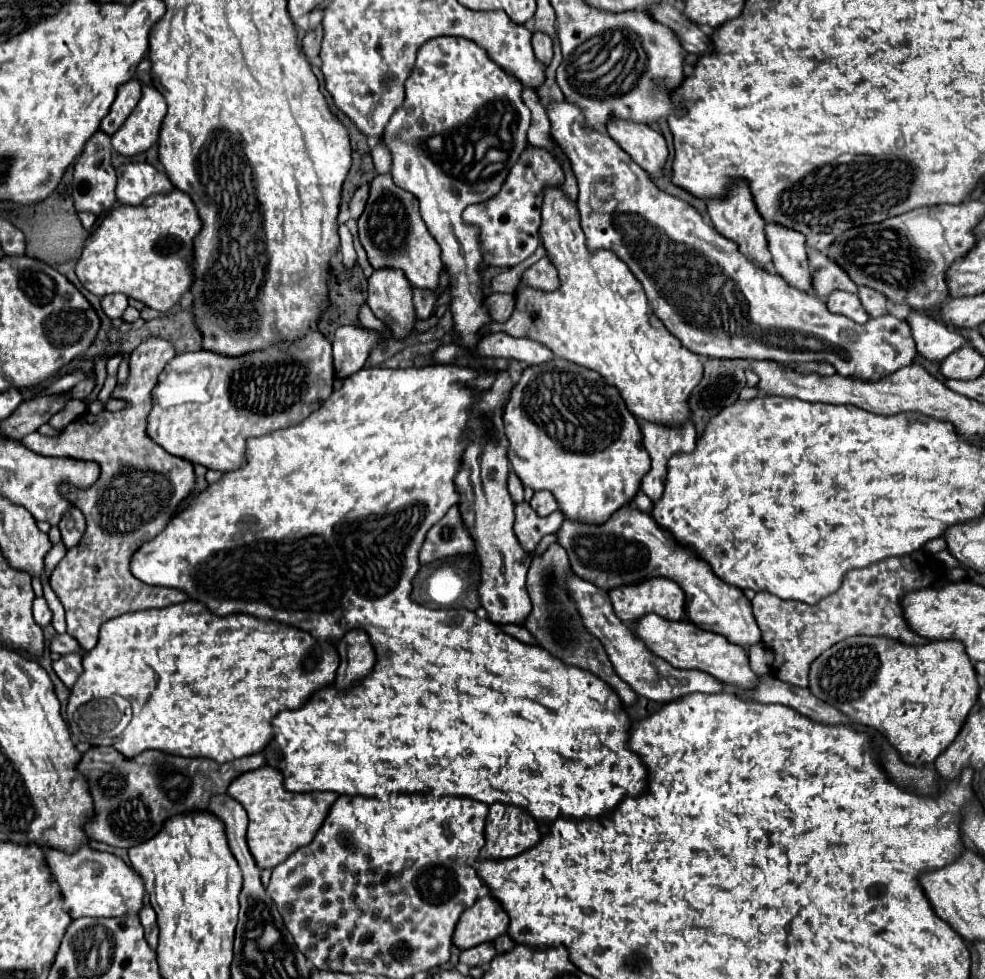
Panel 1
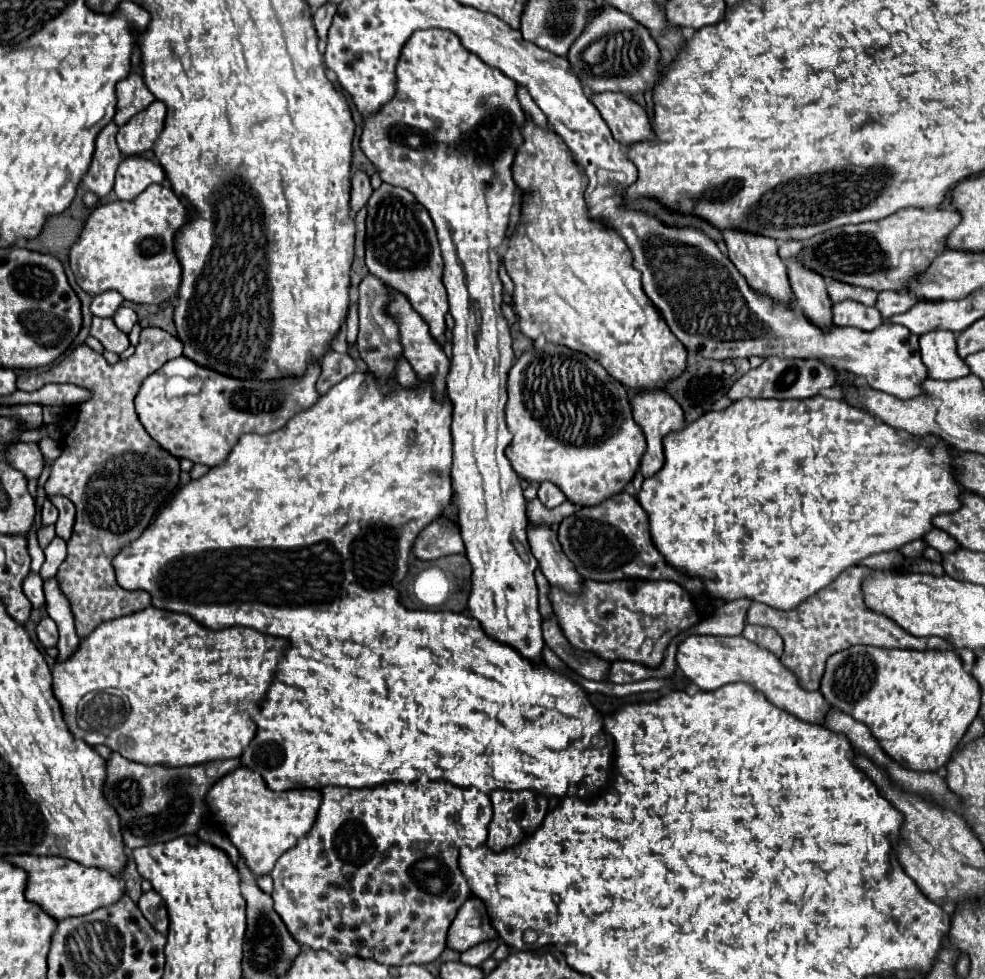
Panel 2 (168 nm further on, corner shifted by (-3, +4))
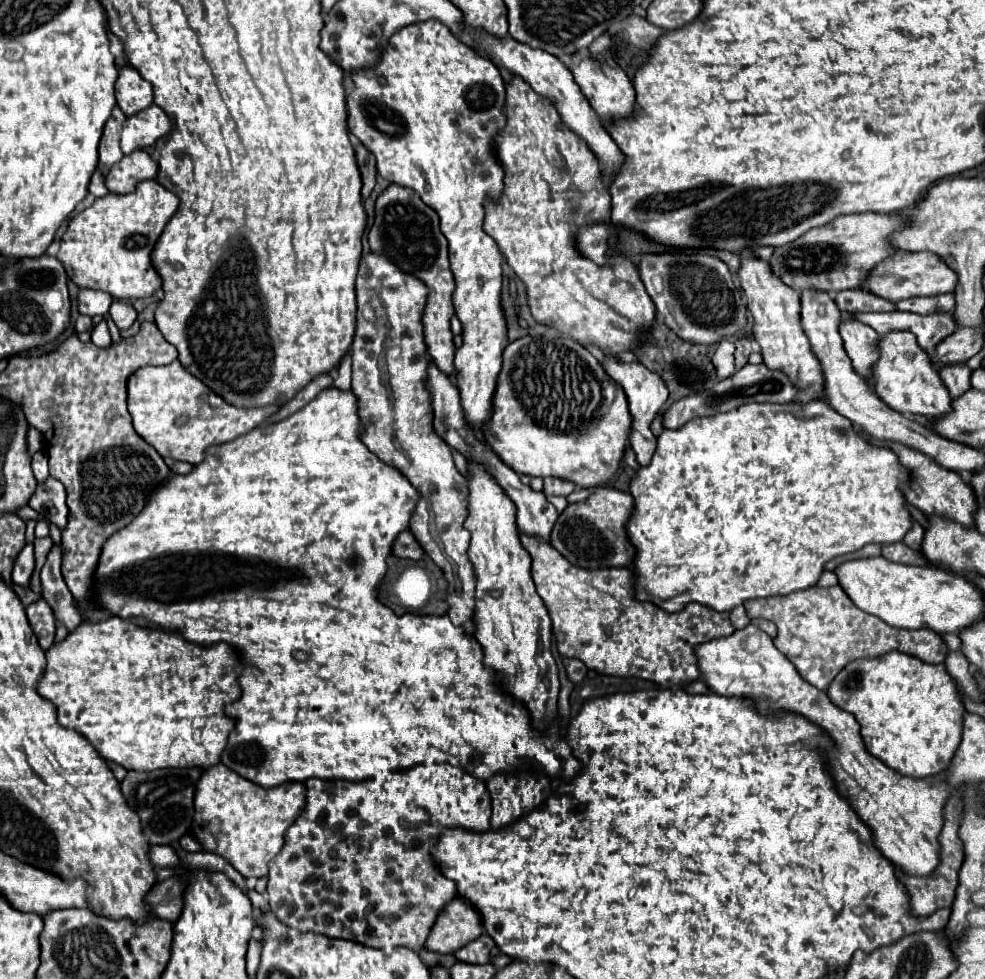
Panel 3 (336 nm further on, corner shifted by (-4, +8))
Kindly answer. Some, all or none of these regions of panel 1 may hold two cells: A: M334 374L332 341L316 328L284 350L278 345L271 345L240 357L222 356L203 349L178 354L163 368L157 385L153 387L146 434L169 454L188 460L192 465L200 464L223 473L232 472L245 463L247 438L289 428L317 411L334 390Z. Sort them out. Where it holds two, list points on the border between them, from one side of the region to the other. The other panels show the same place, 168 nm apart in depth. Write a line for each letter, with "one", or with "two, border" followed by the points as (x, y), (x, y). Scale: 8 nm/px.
A: one

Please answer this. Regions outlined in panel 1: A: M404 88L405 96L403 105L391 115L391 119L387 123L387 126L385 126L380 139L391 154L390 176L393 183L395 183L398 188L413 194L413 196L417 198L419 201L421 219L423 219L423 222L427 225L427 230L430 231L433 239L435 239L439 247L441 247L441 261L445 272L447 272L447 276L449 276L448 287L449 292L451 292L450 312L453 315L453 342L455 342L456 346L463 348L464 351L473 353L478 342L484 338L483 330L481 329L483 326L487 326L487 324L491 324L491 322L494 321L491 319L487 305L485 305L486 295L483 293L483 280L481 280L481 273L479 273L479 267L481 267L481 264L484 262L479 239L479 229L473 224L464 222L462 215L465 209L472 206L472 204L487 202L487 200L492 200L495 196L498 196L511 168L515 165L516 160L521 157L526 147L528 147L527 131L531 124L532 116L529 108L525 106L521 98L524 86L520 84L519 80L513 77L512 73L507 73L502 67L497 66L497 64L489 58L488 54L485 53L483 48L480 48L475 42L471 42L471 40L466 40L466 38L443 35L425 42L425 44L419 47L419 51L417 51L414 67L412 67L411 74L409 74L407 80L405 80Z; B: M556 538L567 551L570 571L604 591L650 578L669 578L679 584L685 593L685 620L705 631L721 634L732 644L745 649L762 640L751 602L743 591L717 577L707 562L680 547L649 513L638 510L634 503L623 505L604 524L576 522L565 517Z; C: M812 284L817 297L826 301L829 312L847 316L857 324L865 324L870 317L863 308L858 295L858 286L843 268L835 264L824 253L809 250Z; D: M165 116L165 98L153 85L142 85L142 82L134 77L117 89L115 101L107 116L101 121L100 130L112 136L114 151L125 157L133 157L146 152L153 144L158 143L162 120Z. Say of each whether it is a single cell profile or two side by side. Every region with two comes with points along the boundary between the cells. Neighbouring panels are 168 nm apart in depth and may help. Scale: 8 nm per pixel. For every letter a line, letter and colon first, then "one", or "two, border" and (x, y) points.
A: one
B: one
C: two, border (857, 293), (837, 289), (826, 300)
D: two, border (142, 85), (138, 102), (112, 135)

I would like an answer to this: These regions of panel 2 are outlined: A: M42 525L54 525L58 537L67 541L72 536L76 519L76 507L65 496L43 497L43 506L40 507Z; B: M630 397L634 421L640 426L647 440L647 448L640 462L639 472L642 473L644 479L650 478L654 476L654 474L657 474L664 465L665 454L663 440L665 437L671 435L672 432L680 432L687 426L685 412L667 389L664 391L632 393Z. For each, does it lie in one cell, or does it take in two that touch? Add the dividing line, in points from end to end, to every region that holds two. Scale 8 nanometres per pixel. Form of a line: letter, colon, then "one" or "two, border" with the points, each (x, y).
A: two, border (49, 497), (49, 501), (57, 509), (58, 513), (55, 523)
B: one

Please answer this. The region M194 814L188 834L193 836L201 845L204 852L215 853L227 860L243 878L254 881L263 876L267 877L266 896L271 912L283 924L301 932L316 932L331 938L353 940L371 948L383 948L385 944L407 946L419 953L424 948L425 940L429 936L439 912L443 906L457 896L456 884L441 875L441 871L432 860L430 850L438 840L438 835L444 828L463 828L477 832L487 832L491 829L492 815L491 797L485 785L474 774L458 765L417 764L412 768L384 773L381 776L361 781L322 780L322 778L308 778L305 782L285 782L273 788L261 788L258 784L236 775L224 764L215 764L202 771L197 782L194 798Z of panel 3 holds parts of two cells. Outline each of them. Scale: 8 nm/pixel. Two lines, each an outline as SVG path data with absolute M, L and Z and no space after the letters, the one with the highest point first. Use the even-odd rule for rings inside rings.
M224 764L209 766L202 771L197 782L193 820L188 834L197 840L204 852L221 856L243 878L254 881L267 876L269 862L283 848L285 831L303 810L305 794L302 782L261 788L236 775Z
M417 764L412 768L396 770L356 782L339 779L322 780L322 778L308 778L302 784L304 784L306 791L306 803L299 816L295 817L293 824L285 831L283 848L268 864L266 896L271 912L276 918L283 921L283 924L287 924L290 928L295 928L301 932L316 932L331 938L353 940L371 948L383 948L385 944L407 946L409 949L414 949L415 953L419 953L424 948L425 940L429 936L429 930L431 930L435 920L437 920L439 912L442 912L443 906L457 896L455 882L441 875L441 871L432 860L430 850L436 844L438 835L444 828L463 828L464 830L477 832L487 832L487 830L491 829L491 797L485 781L474 774L470 774L470 772L467 772L467 769L458 765Z

